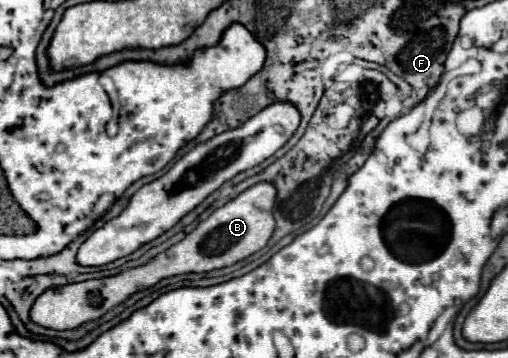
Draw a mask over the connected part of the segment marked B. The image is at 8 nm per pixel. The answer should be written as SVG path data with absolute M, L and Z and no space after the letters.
M262 181L242 191L236 199L228 201L216 209L208 219L200 221L192 233L188 233L180 243L172 245L164 253L156 255L152 261L140 267L120 271L112 277L88 279L80 283L70 283L64 287L52 287L44 291L32 305L30 319L42 327L50 329L76 329L82 323L102 317L106 311L128 299L132 293L156 285L160 279L182 275L182 273L204 273L220 267L228 267L248 255L260 251L274 233L274 203L276 187L270 181Z

